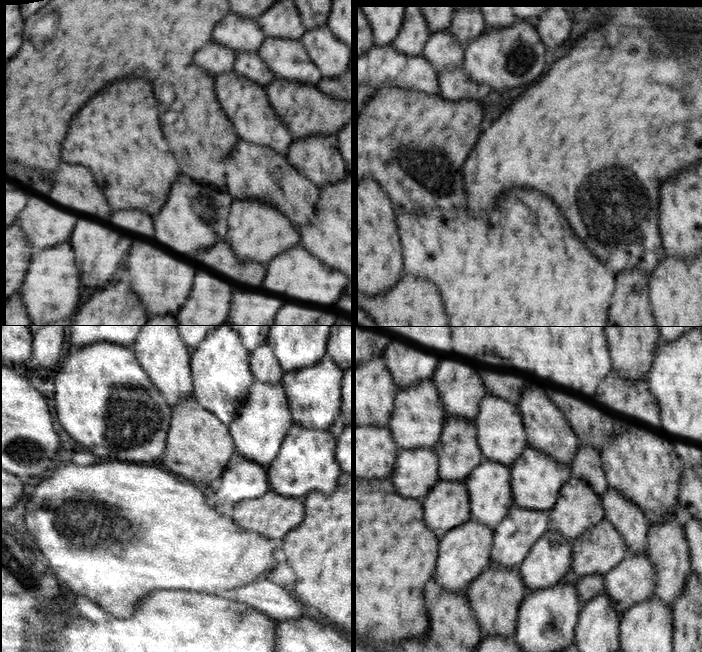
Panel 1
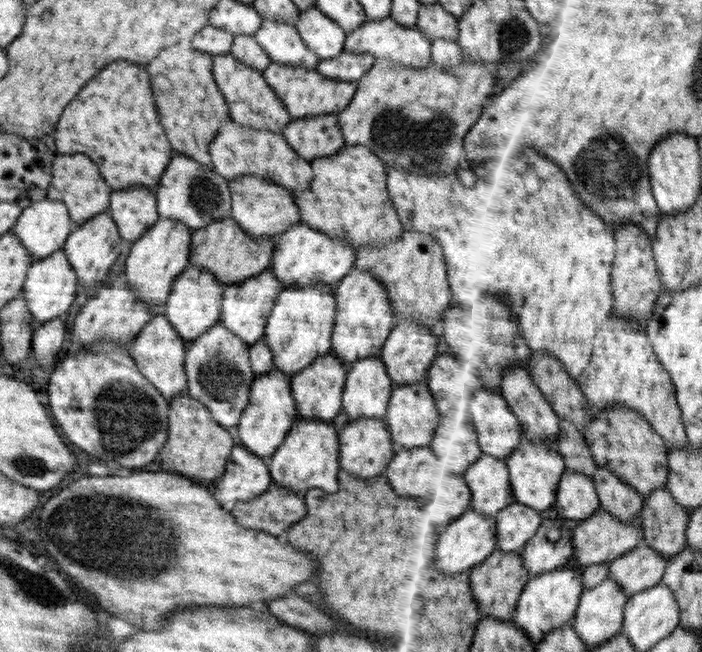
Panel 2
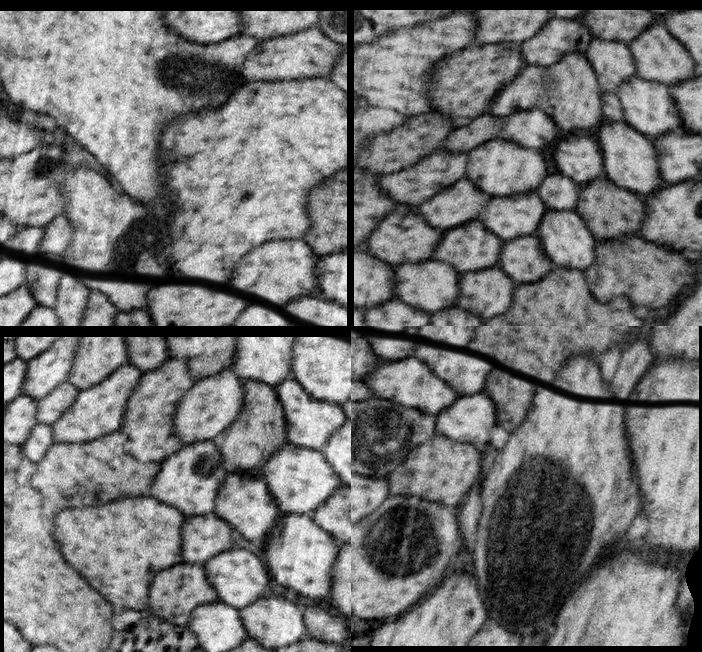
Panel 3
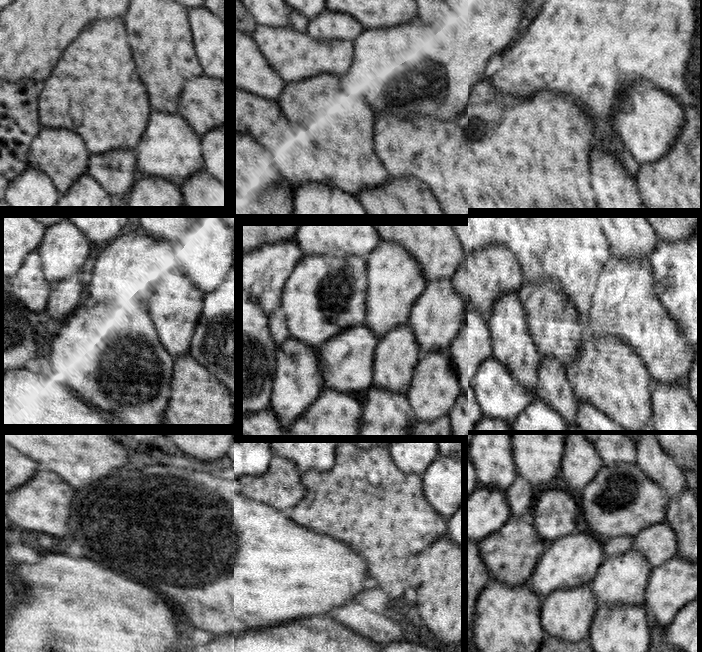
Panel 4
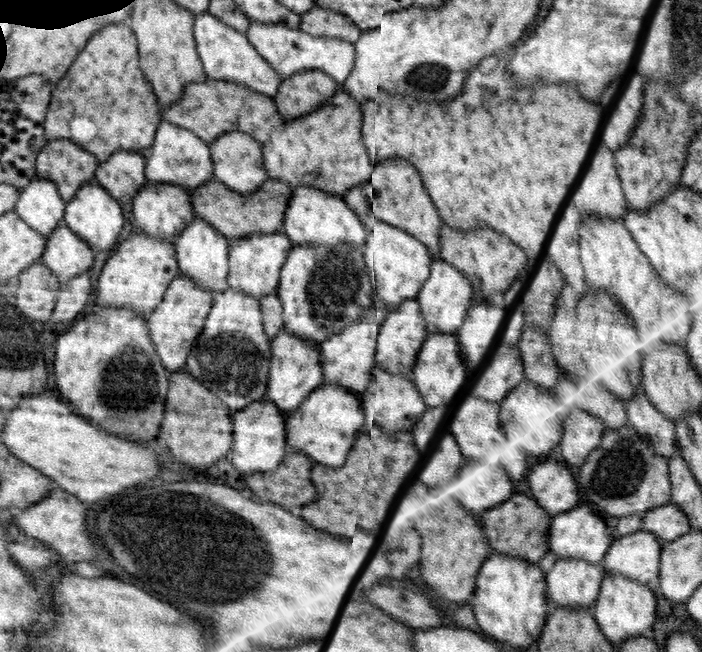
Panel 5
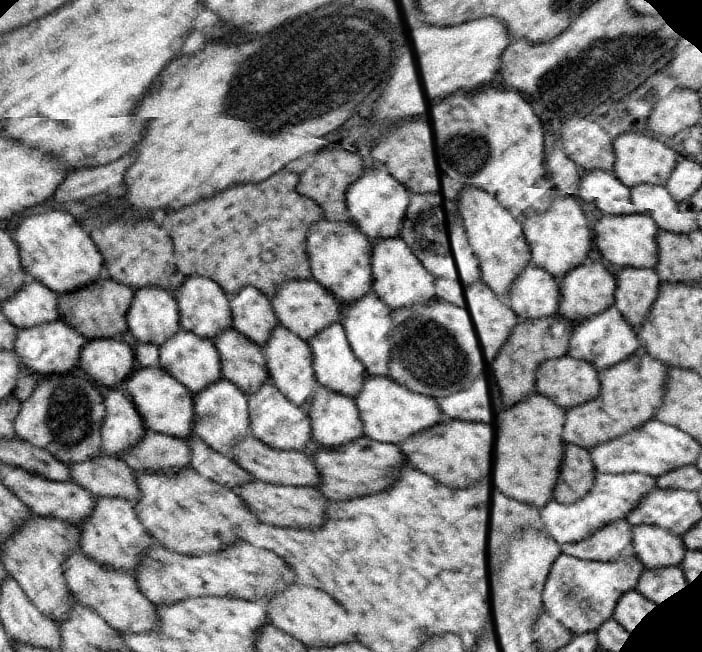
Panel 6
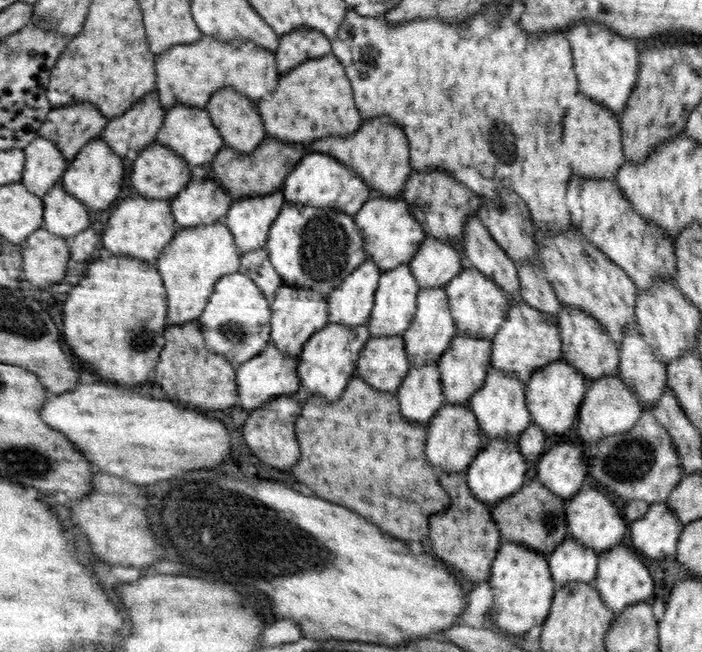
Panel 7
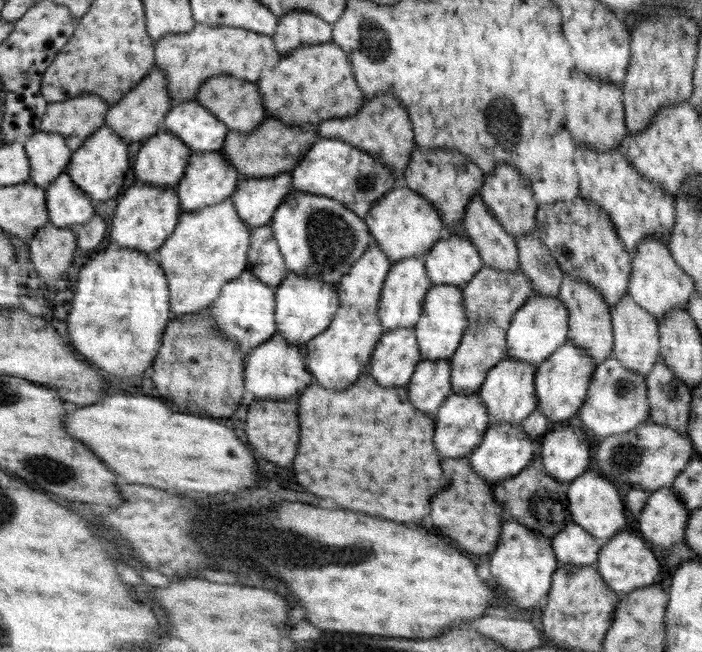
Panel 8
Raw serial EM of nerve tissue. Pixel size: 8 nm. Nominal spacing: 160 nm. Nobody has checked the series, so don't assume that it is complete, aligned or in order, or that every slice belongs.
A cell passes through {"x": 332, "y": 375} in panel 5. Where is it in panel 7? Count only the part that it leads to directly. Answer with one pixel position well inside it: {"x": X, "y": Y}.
{"x": 352, "y": 305}

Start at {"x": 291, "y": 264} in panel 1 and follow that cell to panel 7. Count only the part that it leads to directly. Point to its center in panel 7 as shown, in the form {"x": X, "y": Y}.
{"x": 318, "y": 180}

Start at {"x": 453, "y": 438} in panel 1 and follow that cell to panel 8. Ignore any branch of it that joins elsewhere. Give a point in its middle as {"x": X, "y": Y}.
{"x": 485, "y": 346}

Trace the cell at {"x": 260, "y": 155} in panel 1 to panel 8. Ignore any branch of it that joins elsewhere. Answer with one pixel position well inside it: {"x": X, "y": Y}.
{"x": 189, "y": 59}

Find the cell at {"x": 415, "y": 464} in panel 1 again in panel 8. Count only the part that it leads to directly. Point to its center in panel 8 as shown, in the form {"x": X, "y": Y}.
{"x": 432, "y": 384}

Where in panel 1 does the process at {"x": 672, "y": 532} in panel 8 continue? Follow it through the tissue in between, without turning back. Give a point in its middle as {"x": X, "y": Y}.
{"x": 598, "y": 632}

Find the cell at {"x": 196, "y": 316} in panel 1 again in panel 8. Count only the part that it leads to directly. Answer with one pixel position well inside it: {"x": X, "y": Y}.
{"x": 210, "y": 179}

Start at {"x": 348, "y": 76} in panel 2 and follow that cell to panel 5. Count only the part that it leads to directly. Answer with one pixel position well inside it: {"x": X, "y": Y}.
{"x": 322, "y": 22}

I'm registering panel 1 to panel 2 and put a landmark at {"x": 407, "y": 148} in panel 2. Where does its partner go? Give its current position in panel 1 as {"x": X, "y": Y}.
{"x": 410, "y": 161}

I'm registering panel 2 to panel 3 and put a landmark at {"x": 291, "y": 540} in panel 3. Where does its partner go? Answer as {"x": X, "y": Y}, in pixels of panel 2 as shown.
{"x": 137, "y": 285}

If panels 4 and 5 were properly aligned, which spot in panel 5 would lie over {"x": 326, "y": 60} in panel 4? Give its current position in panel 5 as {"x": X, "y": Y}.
{"x": 328, "y": 73}

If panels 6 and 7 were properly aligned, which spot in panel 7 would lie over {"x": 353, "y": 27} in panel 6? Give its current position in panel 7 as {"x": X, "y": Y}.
{"x": 144, "y": 534}

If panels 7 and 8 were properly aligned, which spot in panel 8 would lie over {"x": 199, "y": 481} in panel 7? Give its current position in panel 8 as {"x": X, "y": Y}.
{"x": 198, "y": 491}

